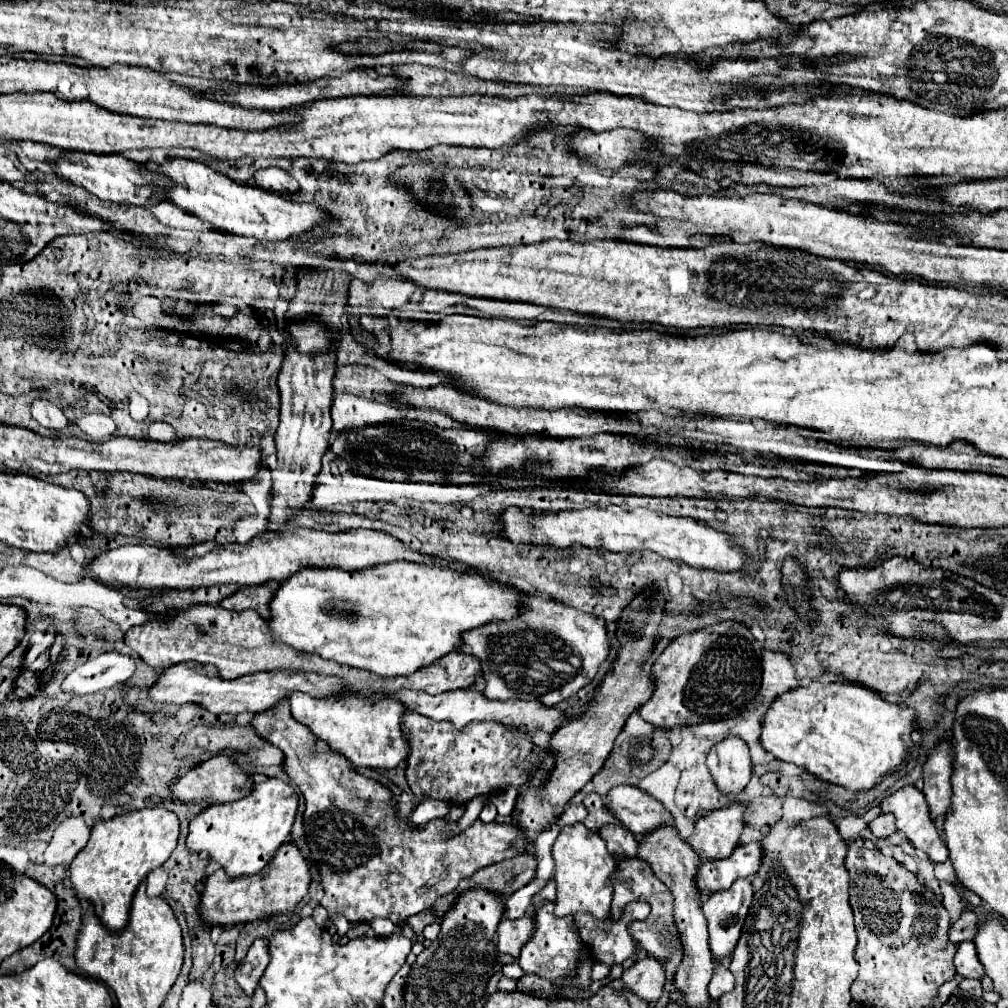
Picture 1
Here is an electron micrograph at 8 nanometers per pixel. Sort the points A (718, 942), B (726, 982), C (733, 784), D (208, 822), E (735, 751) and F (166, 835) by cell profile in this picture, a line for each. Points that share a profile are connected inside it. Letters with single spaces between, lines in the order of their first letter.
A
B
C E
D
F

